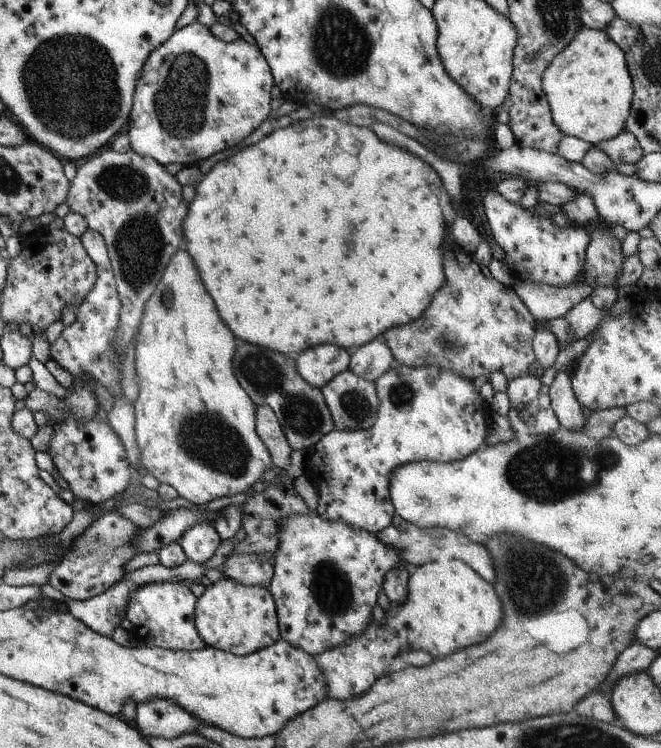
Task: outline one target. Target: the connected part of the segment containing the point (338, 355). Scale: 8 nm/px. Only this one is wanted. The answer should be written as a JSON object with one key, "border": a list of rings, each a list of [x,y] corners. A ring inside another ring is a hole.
{"border":[[[319,344],[307,348],[294,357],[297,374],[309,386],[323,388],[337,374],[348,371],[350,352],[331,344]]]}

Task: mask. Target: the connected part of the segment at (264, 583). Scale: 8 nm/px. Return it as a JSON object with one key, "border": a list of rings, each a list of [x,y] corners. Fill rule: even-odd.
{"border":[[[255,554],[227,555],[219,567],[221,574],[238,584],[261,586],[268,589],[273,576],[273,563],[270,556]]]}

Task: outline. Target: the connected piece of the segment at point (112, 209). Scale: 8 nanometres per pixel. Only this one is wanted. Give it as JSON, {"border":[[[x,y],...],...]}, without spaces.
{"border":[[[109,145],[98,153],[91,155],[75,170],[75,177],[70,181],[65,205],[69,212],[79,214],[88,229],[97,232],[103,238],[107,257],[114,275],[115,287],[121,310],[119,310],[119,322],[117,322],[117,334],[113,334],[113,342],[121,350],[129,346],[133,335],[138,332],[142,311],[145,302],[153,294],[157,282],[161,280],[169,258],[181,248],[181,220],[187,214],[188,203],[181,196],[181,186],[175,180],[175,175],[165,170],[151,158],[139,156],[129,150],[128,152],[115,152]]]}

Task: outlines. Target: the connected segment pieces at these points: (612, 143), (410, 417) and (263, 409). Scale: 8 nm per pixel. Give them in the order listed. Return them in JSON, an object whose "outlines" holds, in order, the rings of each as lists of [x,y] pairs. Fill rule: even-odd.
{"outlines":[[[[625,130],[610,140],[599,142],[596,147],[609,156],[615,167],[623,163],[635,165],[643,156],[633,134]]],[[[395,364],[390,370],[387,370],[383,375],[379,376],[375,381],[373,381],[374,387],[377,388],[377,395],[379,399],[380,407],[377,408],[377,417],[375,422],[373,422],[373,426],[371,428],[367,428],[367,430],[336,430],[332,429],[331,432],[321,436],[319,441],[316,444],[313,444],[311,447],[308,447],[304,450],[304,477],[306,479],[313,480],[313,478],[317,477],[317,479],[321,480],[322,485],[317,488],[319,492],[319,502],[316,508],[316,514],[321,516],[321,518],[327,518],[327,520],[333,520],[334,522],[343,522],[343,524],[347,524],[348,526],[353,526],[353,528],[357,528],[357,530],[365,530],[365,532],[369,532],[369,534],[377,534],[377,532],[381,532],[383,528],[387,528],[389,524],[391,524],[391,520],[393,517],[394,509],[393,504],[390,500],[390,482],[391,482],[391,472],[397,468],[397,466],[403,466],[405,464],[409,464],[415,461],[434,461],[434,462],[452,462],[453,460],[461,460],[461,458],[465,458],[469,454],[472,454],[476,449],[481,447],[485,442],[485,430],[487,430],[487,423],[491,420],[491,406],[487,404],[485,400],[479,396],[479,391],[474,389],[473,380],[465,380],[465,378],[461,378],[459,374],[455,374],[455,372],[451,372],[451,370],[446,370],[445,368],[439,367],[438,365],[424,365],[419,366],[419,368],[407,367],[404,365]]],[[[255,405],[254,430],[269,452],[272,467],[287,470],[291,450],[269,406]]]]}

